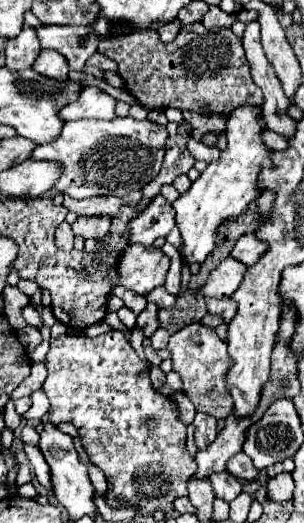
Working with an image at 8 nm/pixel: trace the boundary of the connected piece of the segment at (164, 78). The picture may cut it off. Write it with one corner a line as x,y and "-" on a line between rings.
200,22
182,26
172,44
162,44
156,30
142,30
124,38
104,40
98,52
118,64
126,90
148,110
190,108
200,112
202,104
208,104
214,114
228,120
228,114
242,104
262,106
262,90
250,78
242,40
230,28
206,30

